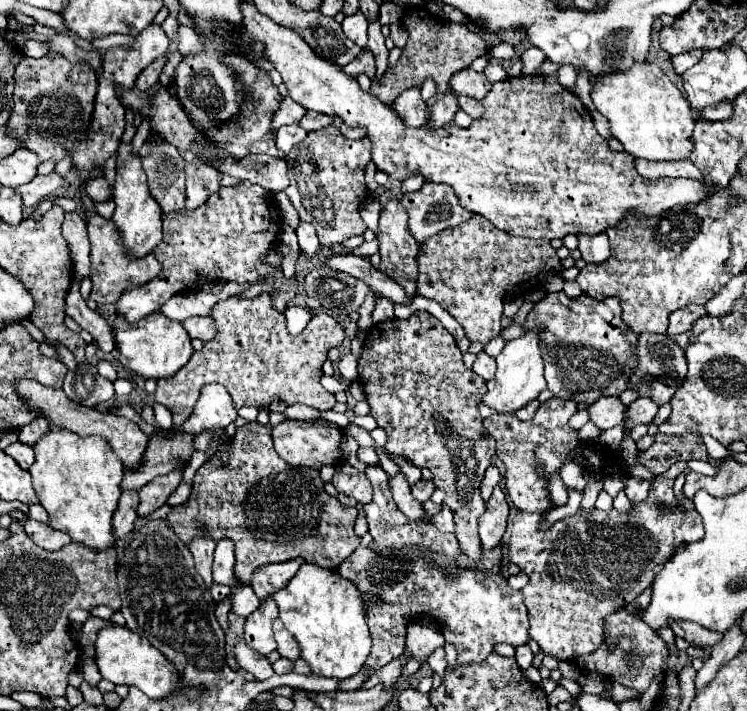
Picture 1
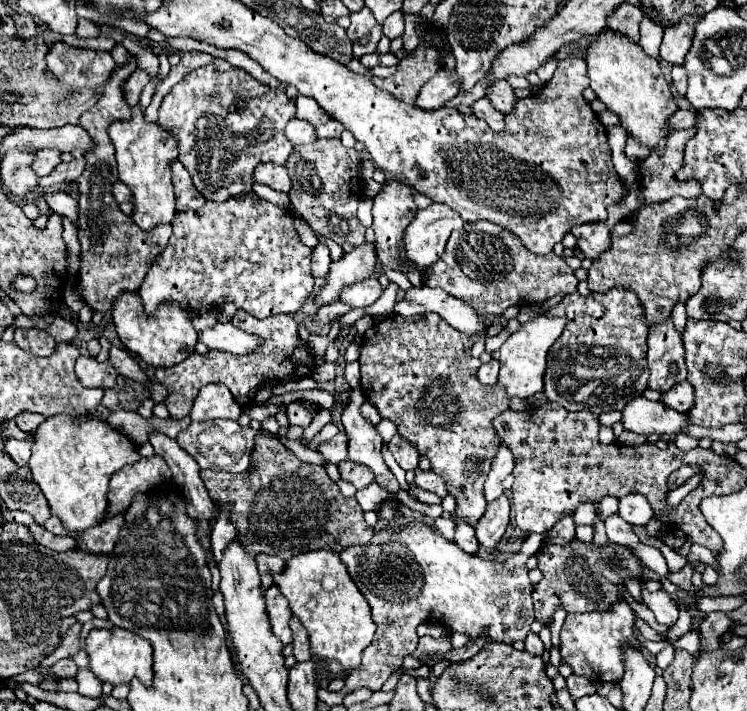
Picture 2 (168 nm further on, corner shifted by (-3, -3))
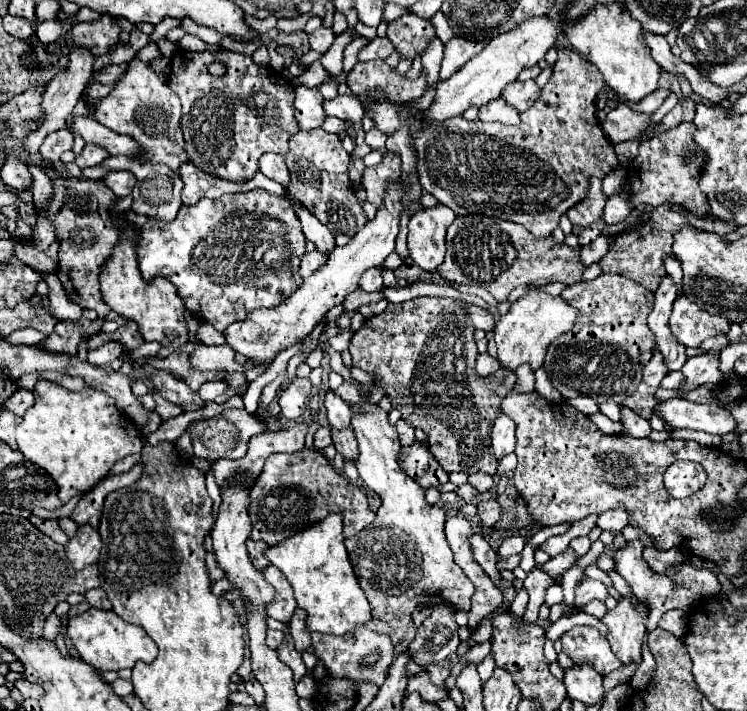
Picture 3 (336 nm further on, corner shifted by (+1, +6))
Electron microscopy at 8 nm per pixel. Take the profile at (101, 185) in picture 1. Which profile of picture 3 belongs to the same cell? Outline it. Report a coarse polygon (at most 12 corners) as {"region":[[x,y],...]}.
{"region":[[108,172],[106,186],[116,196],[130,196],[136,176],[130,172]]}

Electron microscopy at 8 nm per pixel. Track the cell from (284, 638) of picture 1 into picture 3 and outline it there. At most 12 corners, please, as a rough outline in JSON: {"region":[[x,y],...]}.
{"region":[[298,608],[290,620],[290,634],[298,652],[310,646],[306,612]]}

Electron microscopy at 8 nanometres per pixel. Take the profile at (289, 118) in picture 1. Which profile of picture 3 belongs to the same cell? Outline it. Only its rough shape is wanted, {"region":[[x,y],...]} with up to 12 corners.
{"region":[[352,94],[326,100],[326,116],[360,122],[360,100]]}

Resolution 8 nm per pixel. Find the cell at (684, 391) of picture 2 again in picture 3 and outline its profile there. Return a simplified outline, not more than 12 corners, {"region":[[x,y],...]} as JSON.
{"region":[[718,350],[688,358],[680,392],[722,382]]}

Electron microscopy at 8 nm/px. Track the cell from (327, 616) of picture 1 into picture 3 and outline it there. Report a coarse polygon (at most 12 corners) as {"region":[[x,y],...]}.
{"region":[[328,514],[266,558],[292,584],[310,632],[372,618]]}

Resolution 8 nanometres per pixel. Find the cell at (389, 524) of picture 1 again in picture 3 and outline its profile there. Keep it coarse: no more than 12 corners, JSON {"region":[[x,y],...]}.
{"region":[[326,390],[324,406],[330,426],[348,428],[352,408],[334,390]]}

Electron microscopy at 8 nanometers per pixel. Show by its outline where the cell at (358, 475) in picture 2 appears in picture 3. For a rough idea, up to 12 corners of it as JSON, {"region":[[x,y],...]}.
{"region":[[332,428],[336,450],[346,460],[358,456],[358,442],[350,428]]}

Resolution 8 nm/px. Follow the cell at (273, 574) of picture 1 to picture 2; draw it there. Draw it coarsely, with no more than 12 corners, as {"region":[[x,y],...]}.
{"region":[[258,555],[256,565],[262,589],[268,589],[276,573],[284,571],[284,561],[272,555]]}

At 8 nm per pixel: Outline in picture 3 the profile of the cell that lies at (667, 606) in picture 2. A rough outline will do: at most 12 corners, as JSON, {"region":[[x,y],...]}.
{"region":[[636,538],[614,552],[616,572],[650,606],[648,630],[668,610],[690,612],[698,598],[652,572]]}

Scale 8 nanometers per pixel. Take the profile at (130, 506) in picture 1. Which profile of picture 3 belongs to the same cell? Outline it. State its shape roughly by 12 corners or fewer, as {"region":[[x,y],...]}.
{"region":[[80,526],[66,556],[76,570],[96,564],[102,540],[92,526]]}

